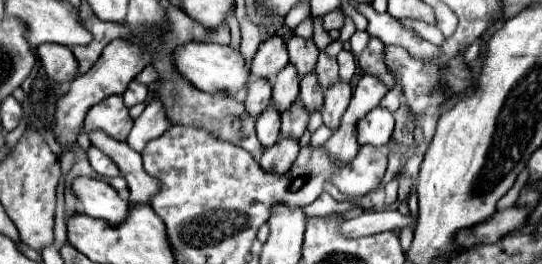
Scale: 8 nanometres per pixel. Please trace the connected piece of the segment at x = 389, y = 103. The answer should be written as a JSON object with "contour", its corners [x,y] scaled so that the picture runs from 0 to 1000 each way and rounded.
{"contour":[[[732,307],[732,314],[729,314],[729,330],[710,360],[701,398],[708,402],[710,413],[718,413],[718,420],[725,428],[725,420],[732,420],[732,413],[736,413],[740,375],[744,375],[744,337],[740,337],[740,307]]]}

